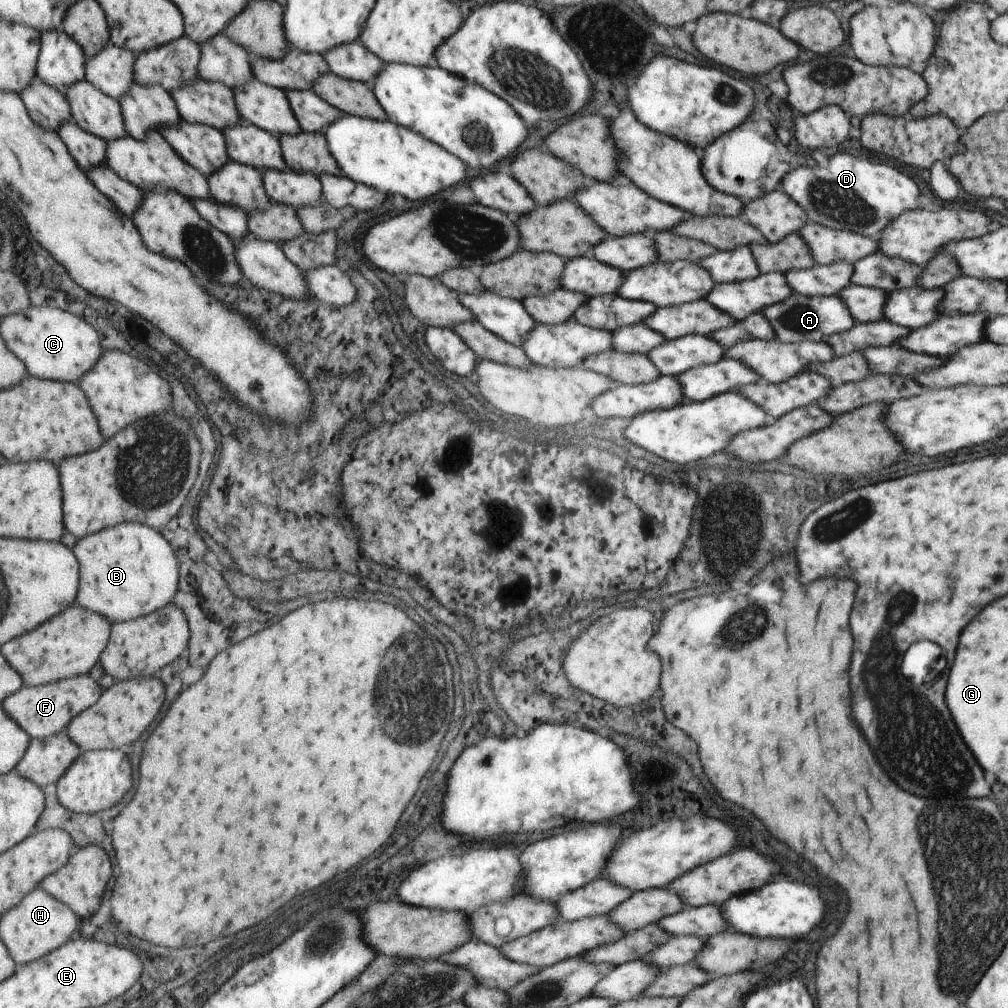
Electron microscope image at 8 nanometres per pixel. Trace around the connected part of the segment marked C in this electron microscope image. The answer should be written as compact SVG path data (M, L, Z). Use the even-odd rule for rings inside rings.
M32 305L32 308L20 312L20 314L10 314L1 320L1 330L4 338L7 339L8 346L26 363L30 374L57 380L58 382L69 382L80 385L82 378L90 374L100 364L105 355L105 349L101 346L102 336L85 318L75 315L73 312L66 312L62 308L48 308L48 306Z

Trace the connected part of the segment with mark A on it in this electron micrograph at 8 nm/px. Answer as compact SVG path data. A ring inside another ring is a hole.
M793 292L791 297L778 304L768 306L762 313L774 328L775 338L787 343L810 341L826 344L832 334L848 332L856 324L839 296L809 297Z

